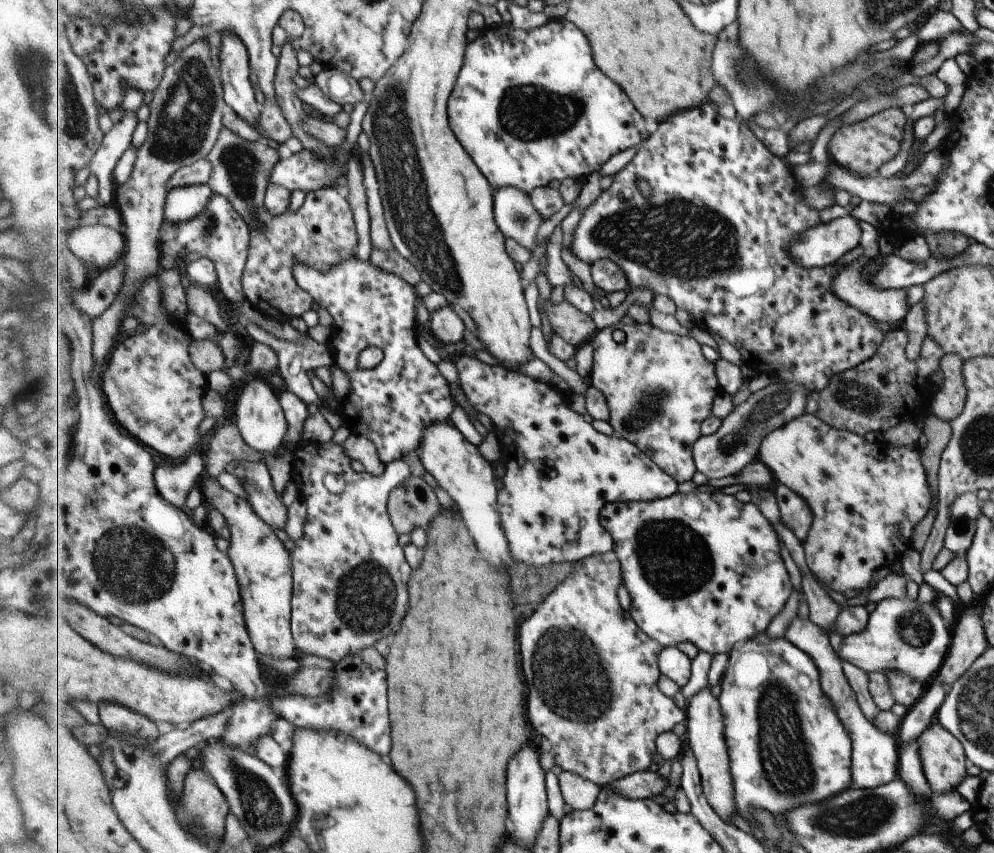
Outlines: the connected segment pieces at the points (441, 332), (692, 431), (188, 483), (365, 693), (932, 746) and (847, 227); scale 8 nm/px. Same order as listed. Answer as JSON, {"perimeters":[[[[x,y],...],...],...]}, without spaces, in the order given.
{"perimeters":[[[[450,304],[431,313],[431,329],[429,329],[429,332],[436,342],[445,345],[462,342],[465,328],[463,320],[453,312]]],[[[633,321],[631,324],[623,324],[623,322],[618,322],[613,326],[608,326],[598,331],[591,342],[595,346],[594,369],[593,374],[590,376],[591,384],[596,386],[606,396],[610,408],[610,419],[608,421],[613,425],[617,435],[626,438],[629,442],[638,446],[639,450],[646,451],[679,484],[692,480],[693,474],[698,471],[693,452],[695,442],[699,442],[701,436],[703,436],[703,422],[710,416],[713,416],[711,408],[715,406],[715,398],[719,398],[719,394],[723,394],[724,392],[721,384],[719,384],[719,378],[717,378],[716,362],[710,362],[703,356],[703,346],[701,346],[701,343],[695,337],[679,336],[678,334],[663,332],[663,330],[659,330],[659,328],[653,326],[651,323]]],[[[193,450],[193,454],[180,465],[164,465],[156,469],[155,482],[158,491],[173,505],[185,508],[191,488],[197,484],[197,478],[206,471],[207,453]]],[[[377,648],[361,650],[359,654],[347,656],[335,665],[337,686],[327,696],[293,696],[285,691],[275,692],[271,696],[273,708],[281,718],[294,727],[313,730],[335,730],[355,738],[359,744],[365,744],[373,752],[387,756],[391,752],[391,722],[387,706],[387,672],[385,656]]],[[[932,722],[917,737],[919,744],[919,760],[929,789],[937,794],[956,790],[957,785],[967,776],[965,772],[965,758],[963,748],[947,730]]],[[[849,214],[844,217],[837,216],[830,222],[807,228],[791,244],[789,254],[801,266],[825,266],[859,246],[860,234],[857,219]]]]}

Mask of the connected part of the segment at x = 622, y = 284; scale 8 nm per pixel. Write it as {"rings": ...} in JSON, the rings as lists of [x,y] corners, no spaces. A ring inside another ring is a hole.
{"rings":[[[599,260],[592,265],[593,280],[600,293],[608,295],[619,290],[627,292],[631,287],[627,274],[614,260]]]}

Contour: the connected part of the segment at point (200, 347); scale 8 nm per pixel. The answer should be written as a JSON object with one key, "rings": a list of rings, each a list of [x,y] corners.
{"rings":[[[215,338],[192,339],[190,355],[193,364],[206,375],[213,371],[223,370],[228,366],[225,352]]]}

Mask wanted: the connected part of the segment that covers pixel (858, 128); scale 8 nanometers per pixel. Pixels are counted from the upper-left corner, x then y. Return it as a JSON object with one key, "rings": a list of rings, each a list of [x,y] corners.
{"rings":[[[893,107],[877,112],[863,122],[843,126],[827,142],[829,158],[832,161],[835,160],[841,168],[845,168],[861,178],[875,178],[878,175],[877,170],[883,162],[891,160],[899,152],[897,148],[900,148],[903,130],[905,130],[903,129],[905,119],[905,111],[899,107]]]}

